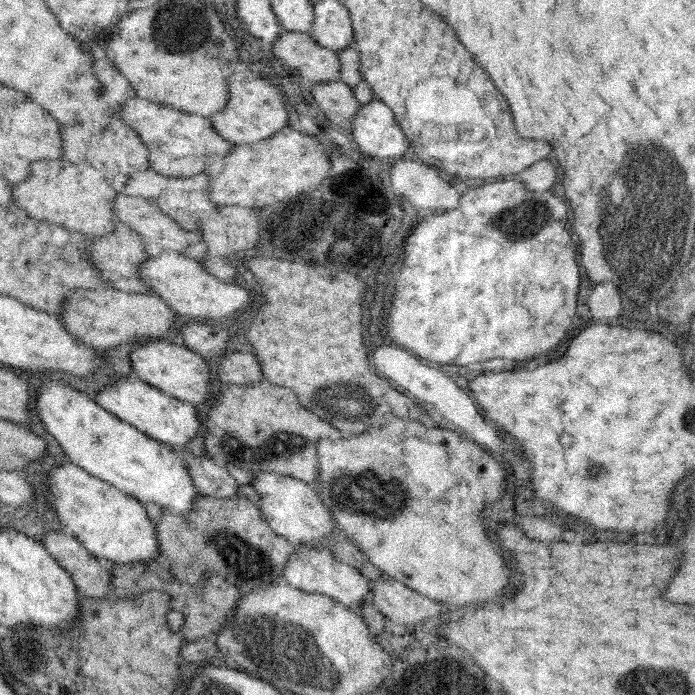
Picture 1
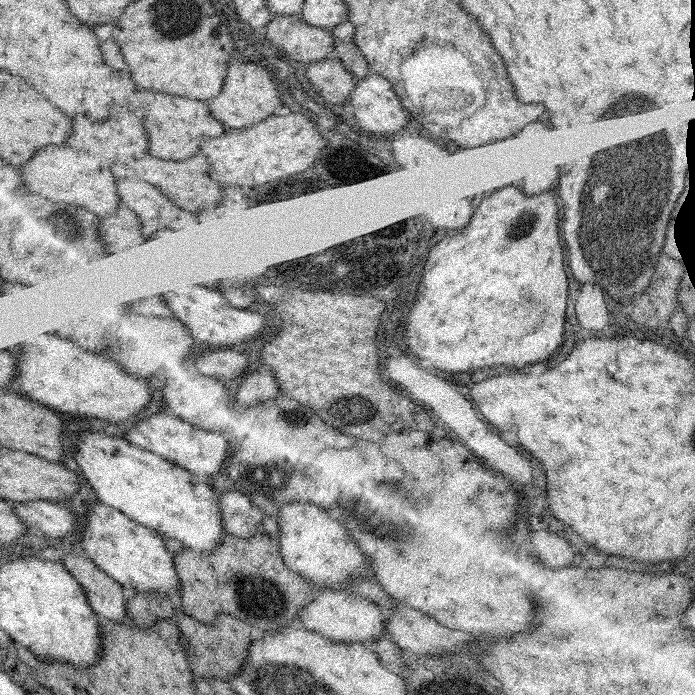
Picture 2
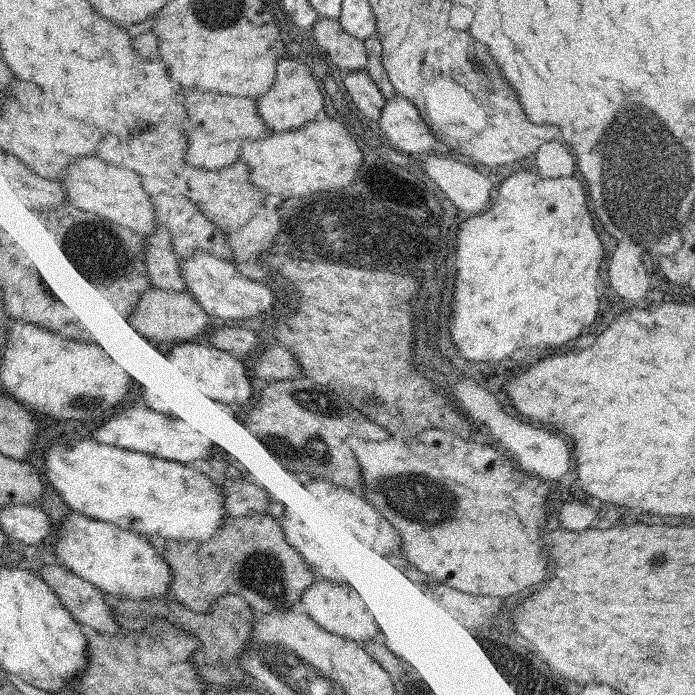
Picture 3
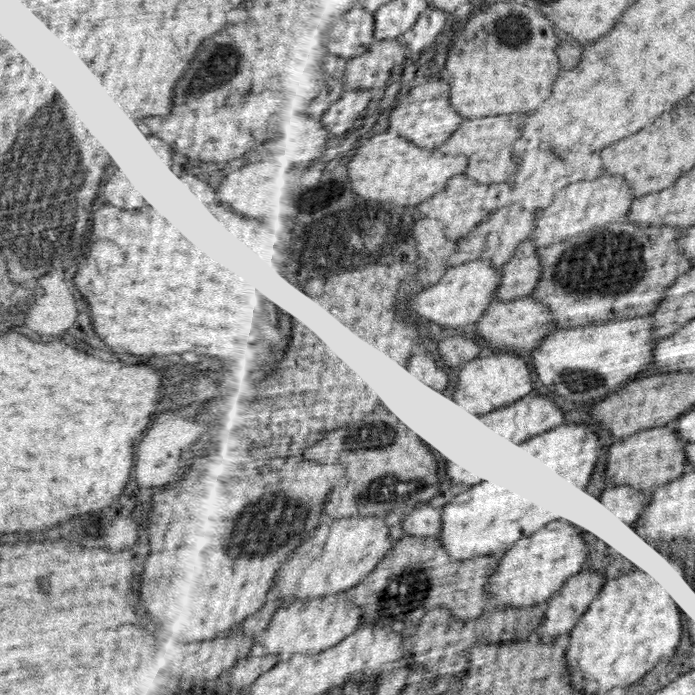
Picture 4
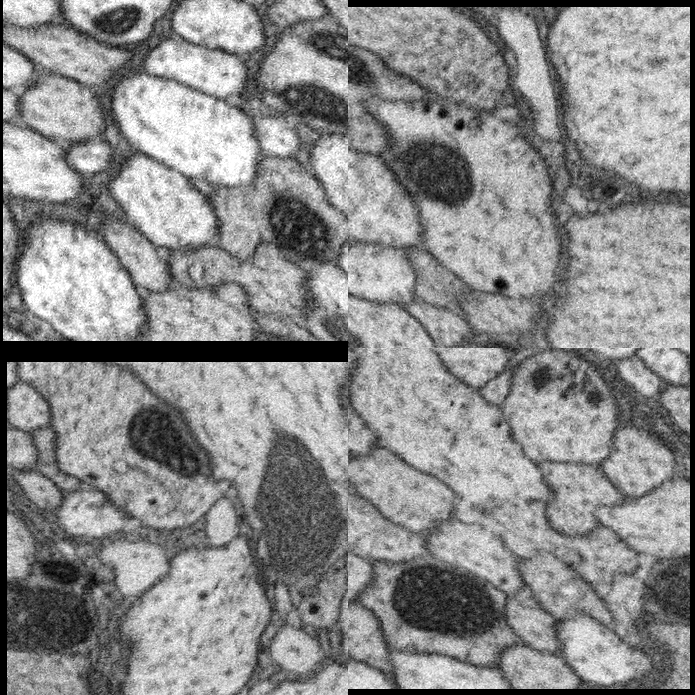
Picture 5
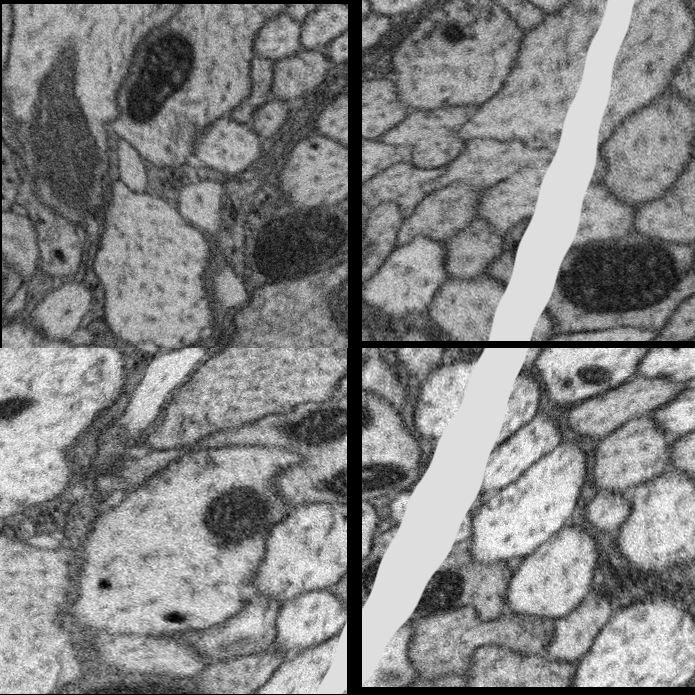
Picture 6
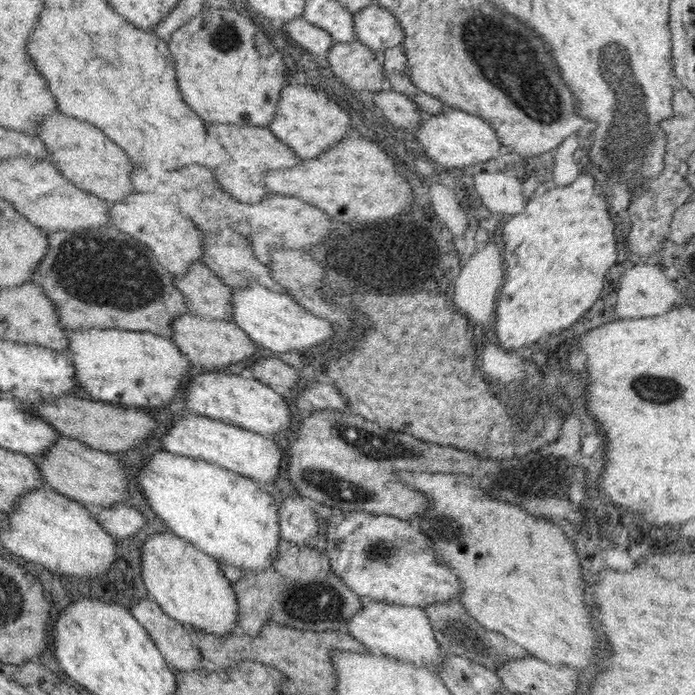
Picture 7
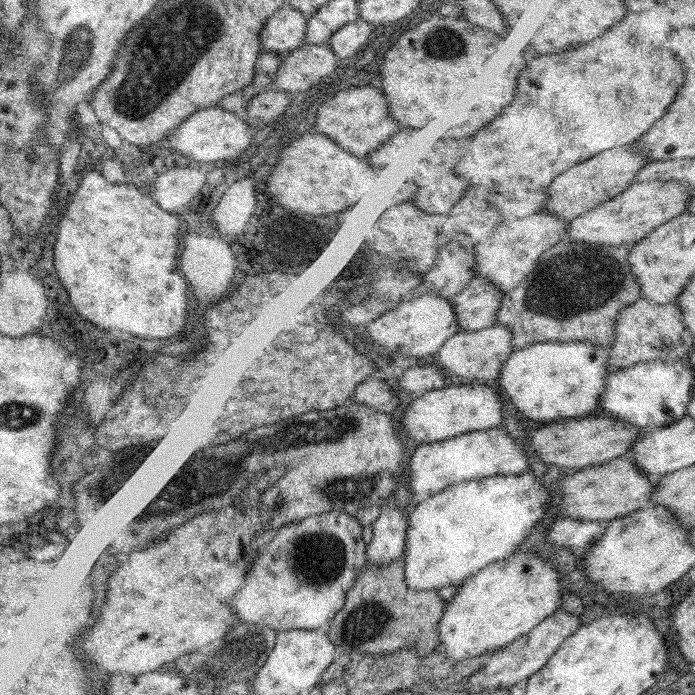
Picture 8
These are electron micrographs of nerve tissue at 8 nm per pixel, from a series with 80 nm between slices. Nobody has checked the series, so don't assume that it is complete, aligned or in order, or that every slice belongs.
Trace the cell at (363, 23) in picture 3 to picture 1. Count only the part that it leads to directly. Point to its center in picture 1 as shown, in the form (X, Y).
(332, 29)

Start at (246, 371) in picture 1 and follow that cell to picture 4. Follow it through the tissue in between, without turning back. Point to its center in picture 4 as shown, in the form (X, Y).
(424, 370)

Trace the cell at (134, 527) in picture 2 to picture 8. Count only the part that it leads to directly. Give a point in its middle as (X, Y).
(500, 604)

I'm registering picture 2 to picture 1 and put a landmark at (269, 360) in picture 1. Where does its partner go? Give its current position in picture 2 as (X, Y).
(272, 375)

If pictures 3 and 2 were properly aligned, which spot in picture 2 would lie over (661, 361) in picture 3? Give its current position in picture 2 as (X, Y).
(630, 387)

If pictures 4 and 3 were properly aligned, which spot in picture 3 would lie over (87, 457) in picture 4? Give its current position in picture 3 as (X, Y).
(623, 450)

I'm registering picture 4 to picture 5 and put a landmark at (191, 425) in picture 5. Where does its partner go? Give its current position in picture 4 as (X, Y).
(178, 55)

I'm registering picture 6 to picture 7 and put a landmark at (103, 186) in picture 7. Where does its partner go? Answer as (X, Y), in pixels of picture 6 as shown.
(622, 192)

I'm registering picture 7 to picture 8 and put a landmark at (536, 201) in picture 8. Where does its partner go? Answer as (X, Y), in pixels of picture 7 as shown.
(158, 189)

